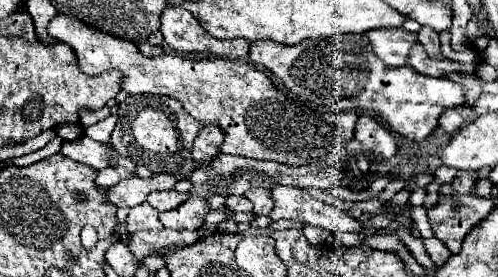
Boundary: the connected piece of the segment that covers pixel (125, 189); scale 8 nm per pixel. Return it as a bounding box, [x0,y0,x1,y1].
[109,173,181,207]

